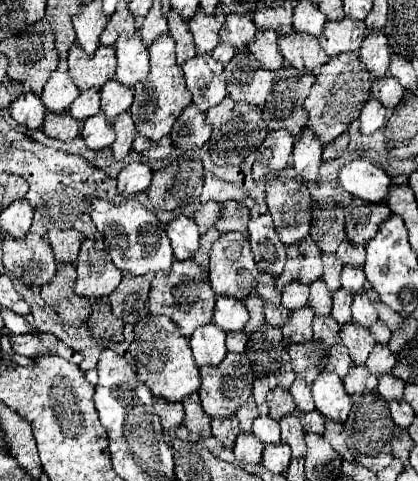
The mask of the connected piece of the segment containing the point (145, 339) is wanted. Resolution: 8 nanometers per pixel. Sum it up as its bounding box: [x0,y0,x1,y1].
[129,317,199,401]

